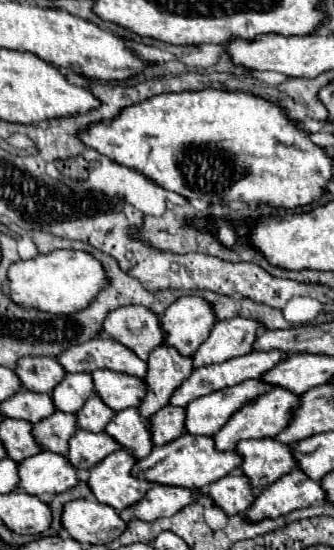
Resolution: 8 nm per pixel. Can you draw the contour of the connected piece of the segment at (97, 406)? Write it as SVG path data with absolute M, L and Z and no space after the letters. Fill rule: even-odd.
M90 395L90 399L76 411L76 425L90 433L104 431L106 423L114 417L114 411L102 403L98 395Z

